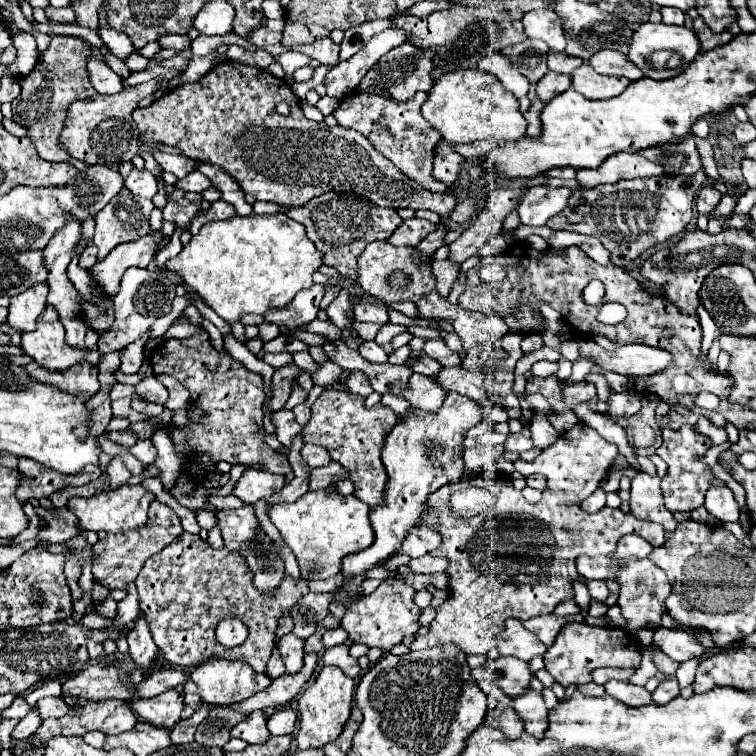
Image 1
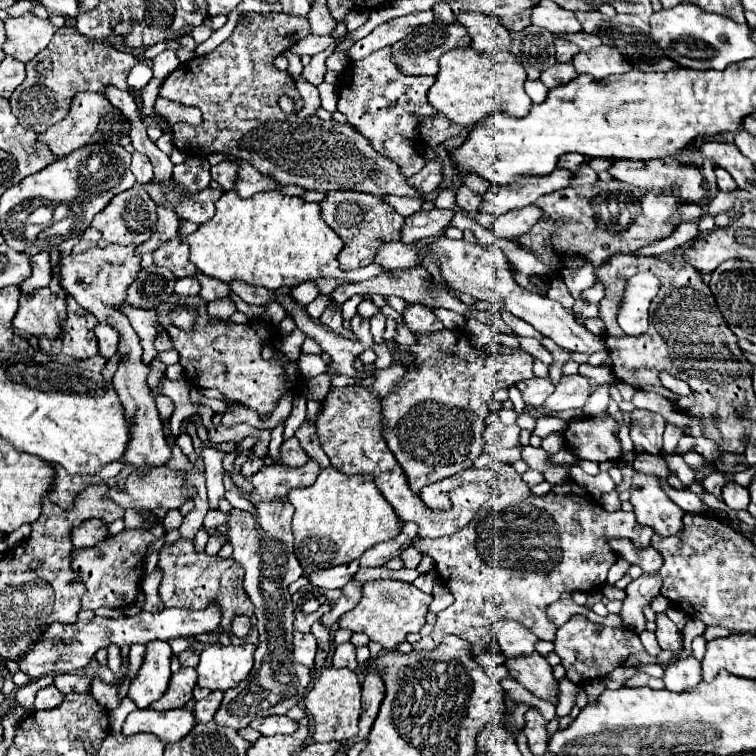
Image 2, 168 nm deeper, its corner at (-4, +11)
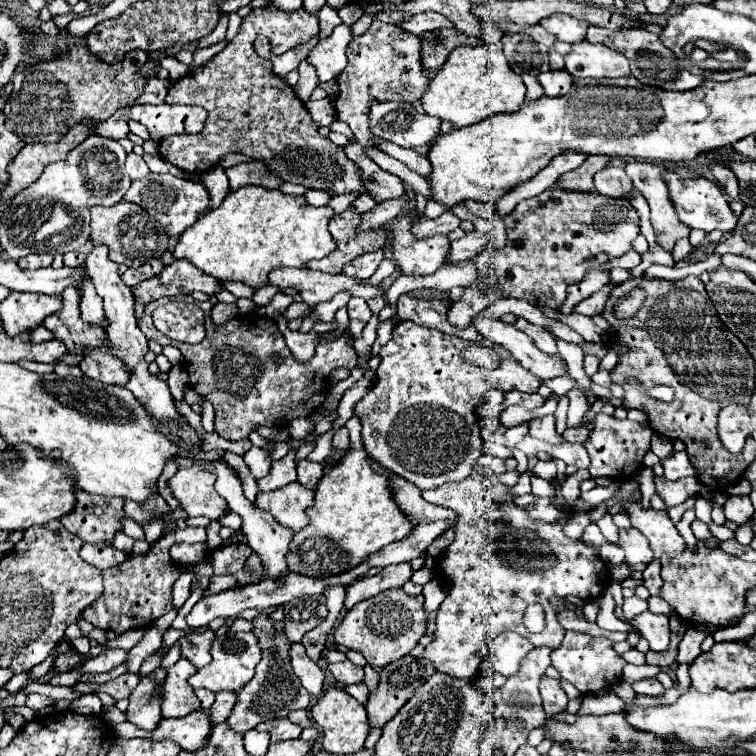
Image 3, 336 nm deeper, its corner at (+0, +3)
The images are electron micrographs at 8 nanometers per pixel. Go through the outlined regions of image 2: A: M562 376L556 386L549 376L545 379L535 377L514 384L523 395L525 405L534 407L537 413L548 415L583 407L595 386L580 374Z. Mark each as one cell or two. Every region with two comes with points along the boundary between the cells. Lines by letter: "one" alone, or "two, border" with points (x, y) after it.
A: two, border (556, 386), (552, 393), (535, 408)

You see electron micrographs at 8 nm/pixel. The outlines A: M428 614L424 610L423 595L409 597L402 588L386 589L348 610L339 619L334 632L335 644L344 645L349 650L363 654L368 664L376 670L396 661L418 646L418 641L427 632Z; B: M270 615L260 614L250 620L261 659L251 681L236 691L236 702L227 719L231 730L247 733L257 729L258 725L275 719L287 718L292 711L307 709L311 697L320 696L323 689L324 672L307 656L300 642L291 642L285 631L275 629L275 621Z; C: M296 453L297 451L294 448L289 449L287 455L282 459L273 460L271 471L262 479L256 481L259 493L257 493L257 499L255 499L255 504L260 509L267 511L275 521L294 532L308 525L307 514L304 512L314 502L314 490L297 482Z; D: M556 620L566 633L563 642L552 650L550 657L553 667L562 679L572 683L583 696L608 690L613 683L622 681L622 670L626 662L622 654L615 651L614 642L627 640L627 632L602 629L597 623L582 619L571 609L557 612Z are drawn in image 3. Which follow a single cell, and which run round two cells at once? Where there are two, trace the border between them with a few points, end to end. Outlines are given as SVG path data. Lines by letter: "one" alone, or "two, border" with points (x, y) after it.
A: one
B: two, border (292, 642), (289, 645), (292, 671), (310, 694)
C: two, border (296, 480), (292, 480), (278, 488), (261, 490), (259, 492)
D: two, border (566, 631), (575, 630), (595, 636), (600, 635), (613, 642)

